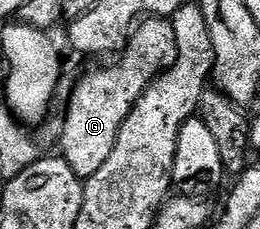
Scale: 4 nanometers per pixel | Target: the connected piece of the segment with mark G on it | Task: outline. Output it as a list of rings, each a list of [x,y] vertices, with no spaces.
[[[153,16],[144,19],[134,29],[116,64],[87,72],[75,84],[71,101],[67,104],[67,117],[63,120],[63,133],[59,136],[61,158],[73,166],[73,174],[86,178],[97,174],[101,165],[113,154],[117,134],[129,118],[137,98],[143,96],[147,85],[165,68],[170,68],[177,55],[177,34],[170,19]]]

